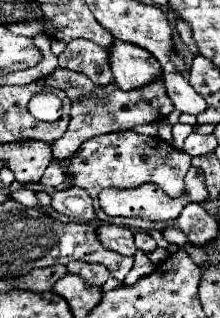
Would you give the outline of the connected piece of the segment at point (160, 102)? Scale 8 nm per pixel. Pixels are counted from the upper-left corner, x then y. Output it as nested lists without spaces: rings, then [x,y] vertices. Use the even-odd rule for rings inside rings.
[[[162,82],[144,86],[142,90],[132,90],[132,92],[122,92],[122,90],[118,90],[116,84],[110,84],[106,88],[104,96],[106,96],[104,100],[108,100],[108,102],[98,104],[94,108],[94,114],[92,112],[84,114],[82,112],[82,104],[72,104],[70,126],[68,126],[66,134],[52,144],[52,152],[54,152],[56,160],[72,156],[80,148],[80,144],[90,140],[92,136],[100,136],[100,134],[108,134],[108,132],[120,132],[120,130],[130,130],[130,128],[134,128],[138,124],[148,124],[148,122],[156,122],[156,120],[162,122],[174,110],[174,104],[170,102]]]

